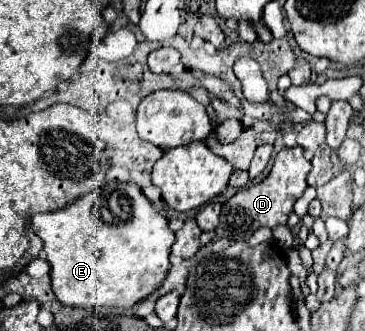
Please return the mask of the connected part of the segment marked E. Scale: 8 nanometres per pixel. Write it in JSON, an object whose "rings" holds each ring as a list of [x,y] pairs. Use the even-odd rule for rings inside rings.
{"rings":[[[121,182],[117,190],[111,192],[89,192],[81,198],[77,198],[73,204],[67,204],[65,208],[53,210],[53,212],[41,212],[35,214],[31,218],[31,228],[33,232],[43,240],[43,250],[47,254],[47,262],[51,264],[51,284],[53,284],[53,292],[57,296],[57,300],[65,306],[77,306],[77,308],[101,308],[101,306],[121,306],[121,308],[131,308],[135,302],[147,298],[153,290],[157,290],[161,286],[161,282],[167,276],[169,270],[169,254],[171,254],[171,246],[175,240],[175,232],[169,228],[167,218],[153,206],[153,202],[141,192],[141,188],[137,184],[129,184],[129,182]]]}

